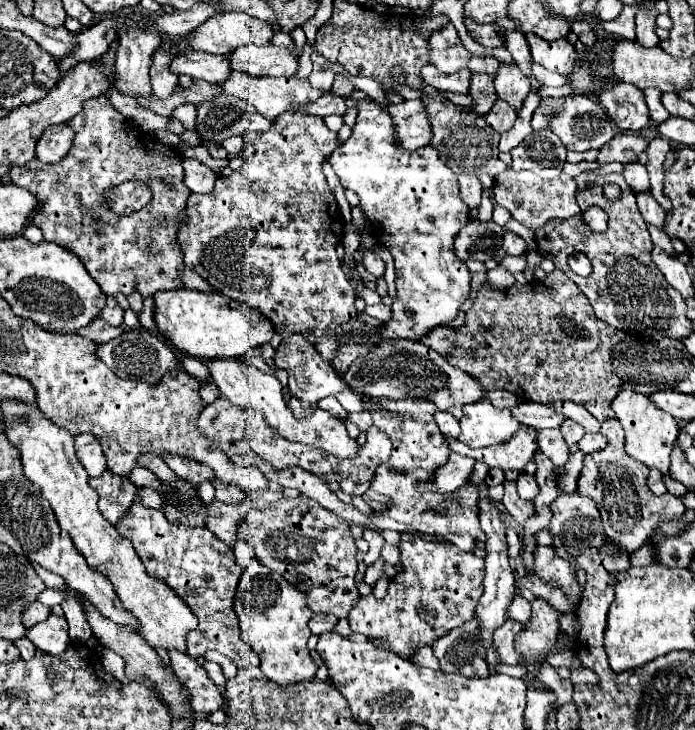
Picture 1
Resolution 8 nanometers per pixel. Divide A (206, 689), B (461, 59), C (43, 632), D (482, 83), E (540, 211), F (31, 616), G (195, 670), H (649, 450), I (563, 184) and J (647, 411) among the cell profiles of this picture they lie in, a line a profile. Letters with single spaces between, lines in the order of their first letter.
A G
B
C
D
E I
F
H J

